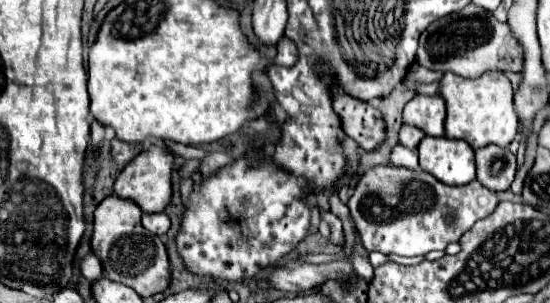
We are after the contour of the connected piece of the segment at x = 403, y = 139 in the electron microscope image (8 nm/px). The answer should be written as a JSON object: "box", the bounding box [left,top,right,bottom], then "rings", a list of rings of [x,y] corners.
{"box":[399,125,425,149],"rings":[[[403,125],[399,131],[399,145],[407,147],[407,149],[415,149],[423,137],[425,137],[425,133],[421,129],[411,127],[411,125]]]}

